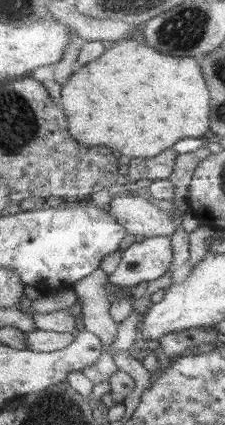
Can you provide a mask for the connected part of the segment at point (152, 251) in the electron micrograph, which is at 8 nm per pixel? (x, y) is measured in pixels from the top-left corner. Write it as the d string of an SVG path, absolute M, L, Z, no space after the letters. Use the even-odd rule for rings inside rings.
M170 236L145 237L122 252L121 261L116 270L109 275L109 279L120 288L138 286L140 282L152 283L170 270L172 262L174 262L174 244Z

